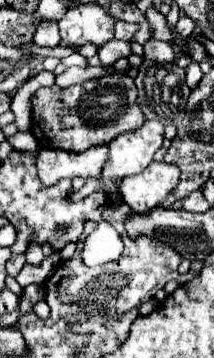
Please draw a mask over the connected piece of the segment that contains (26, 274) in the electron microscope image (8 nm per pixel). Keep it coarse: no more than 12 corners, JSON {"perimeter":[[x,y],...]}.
{"perimeter":[[53,253],[41,267],[25,263],[17,275],[17,283],[45,283],[59,265],[59,255]]}

